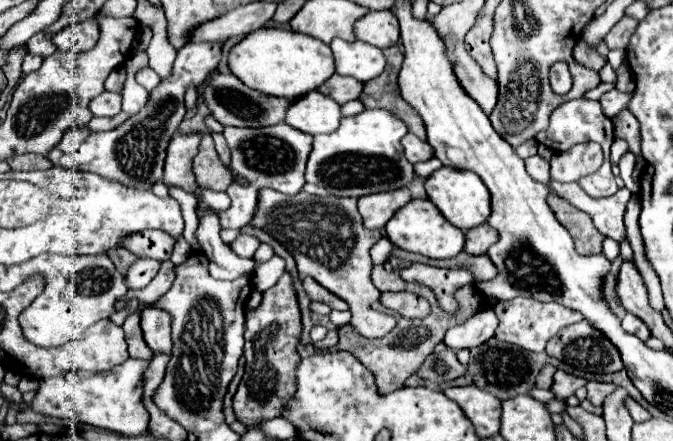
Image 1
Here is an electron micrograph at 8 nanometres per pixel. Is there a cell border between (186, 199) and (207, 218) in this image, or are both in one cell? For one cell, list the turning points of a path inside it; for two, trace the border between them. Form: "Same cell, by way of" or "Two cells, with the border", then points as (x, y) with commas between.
Two cells, with the border (193, 193), (197, 200), (198, 217), (198, 227), (195, 231), (195, 239), (197, 240), (197, 245), (200, 246), (201, 251)

